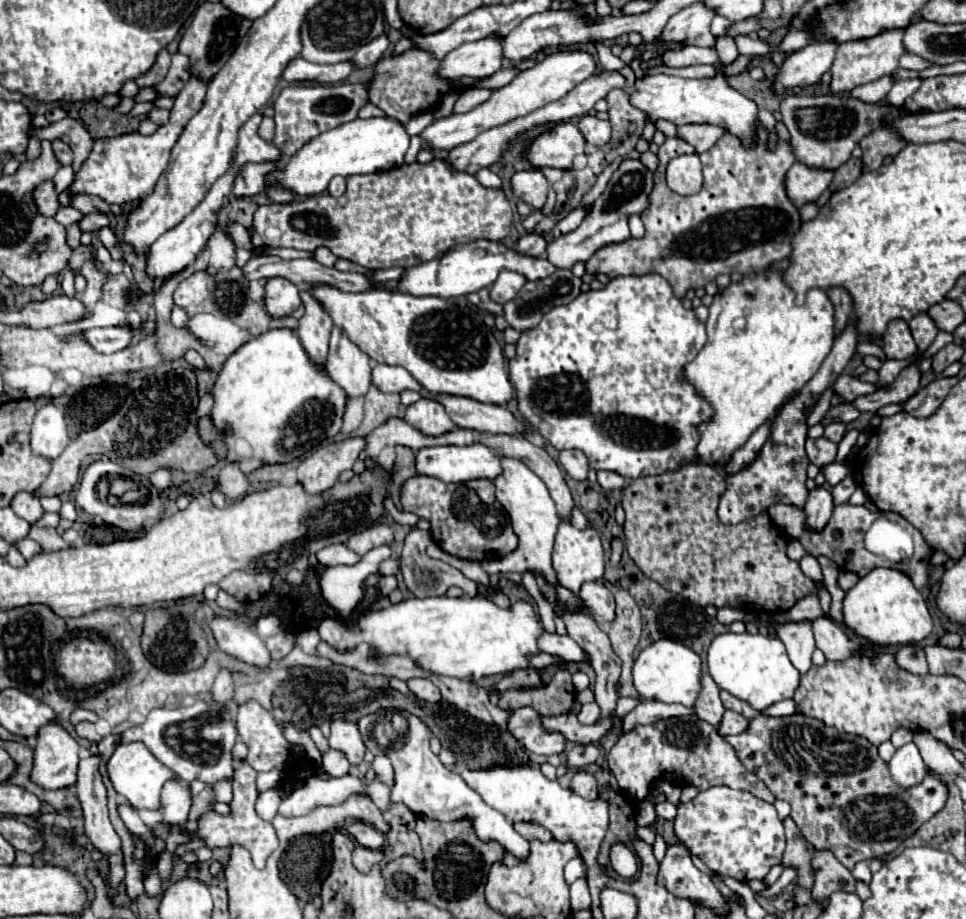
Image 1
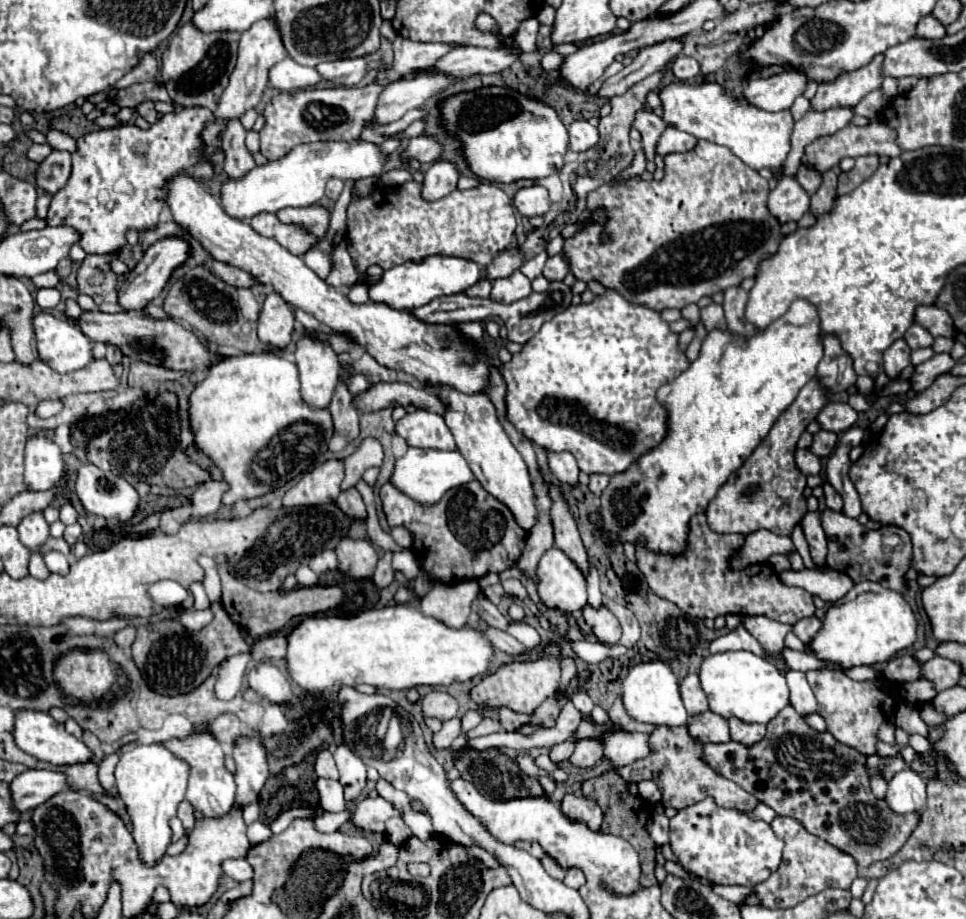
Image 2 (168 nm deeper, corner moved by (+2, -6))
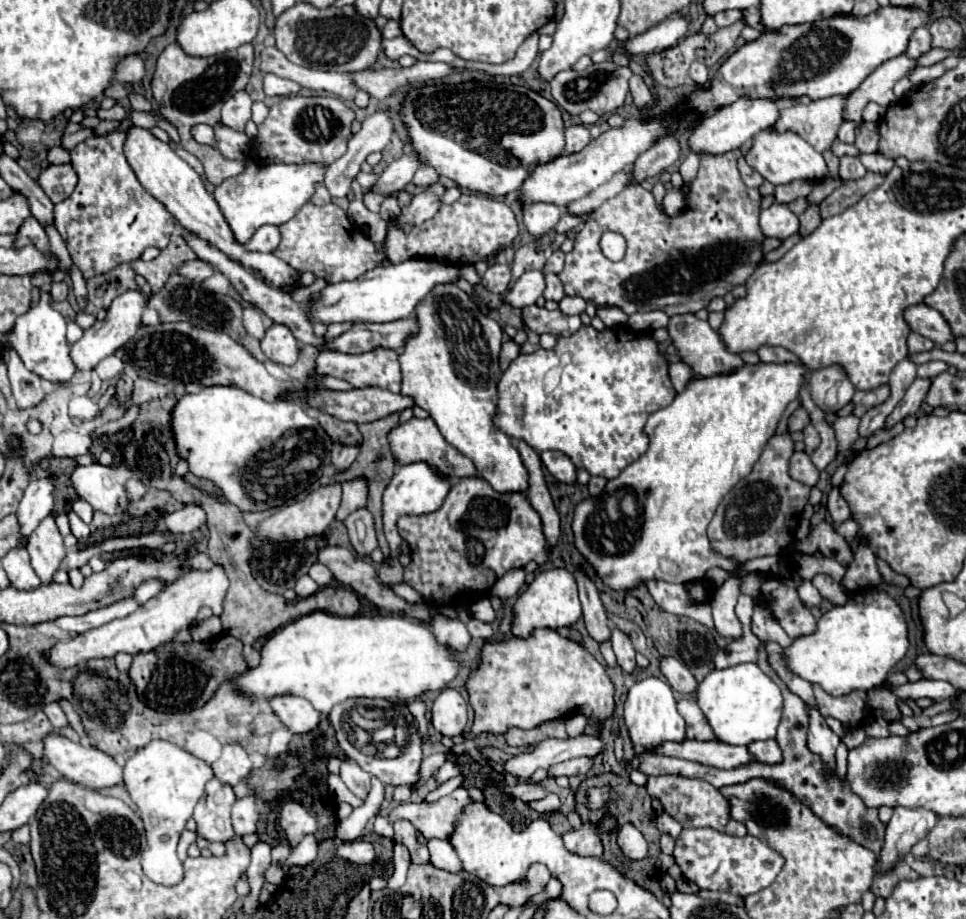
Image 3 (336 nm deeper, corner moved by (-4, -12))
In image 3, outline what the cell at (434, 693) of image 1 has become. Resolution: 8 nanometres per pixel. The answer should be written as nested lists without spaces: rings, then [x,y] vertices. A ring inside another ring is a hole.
[[[444,689],[432,707],[432,725],[442,735],[454,737],[462,735],[466,727],[468,715],[466,715],[466,703],[462,695],[454,689]]]

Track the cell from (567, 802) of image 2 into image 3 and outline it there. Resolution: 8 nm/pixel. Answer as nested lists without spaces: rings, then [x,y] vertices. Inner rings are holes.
[[[584,823],[580,829],[564,835],[564,847],[570,853],[582,857],[602,857],[602,843],[590,823]]]

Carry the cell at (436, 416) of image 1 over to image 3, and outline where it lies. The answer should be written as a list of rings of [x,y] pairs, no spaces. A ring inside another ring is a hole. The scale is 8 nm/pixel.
[[[412,417],[410,421],[398,425],[396,429],[392,429],[388,433],[388,443],[390,443],[390,449],[392,449],[392,455],[394,455],[396,463],[400,463],[400,465],[410,465],[410,463],[424,461],[430,467],[434,467],[440,475],[450,477],[450,479],[476,477],[474,463],[468,457],[464,457],[458,449],[454,449],[452,445],[448,445],[444,441],[444,437],[440,435],[436,423],[430,417],[428,419],[416,419],[416,417]]]

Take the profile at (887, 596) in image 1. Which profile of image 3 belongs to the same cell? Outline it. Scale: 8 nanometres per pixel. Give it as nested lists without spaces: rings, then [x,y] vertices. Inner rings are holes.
[[[870,589],[870,591],[852,593],[846,605],[832,607],[830,611],[826,611],[818,619],[816,631],[810,635],[796,637],[792,645],[782,651],[782,655],[784,655],[786,669],[792,675],[798,675],[800,679],[812,685],[820,685],[826,693],[840,697],[852,691],[868,691],[874,687],[882,687],[888,671],[904,657],[906,649],[908,649],[908,629],[906,629],[906,621],[902,617],[898,603],[886,593]]]

